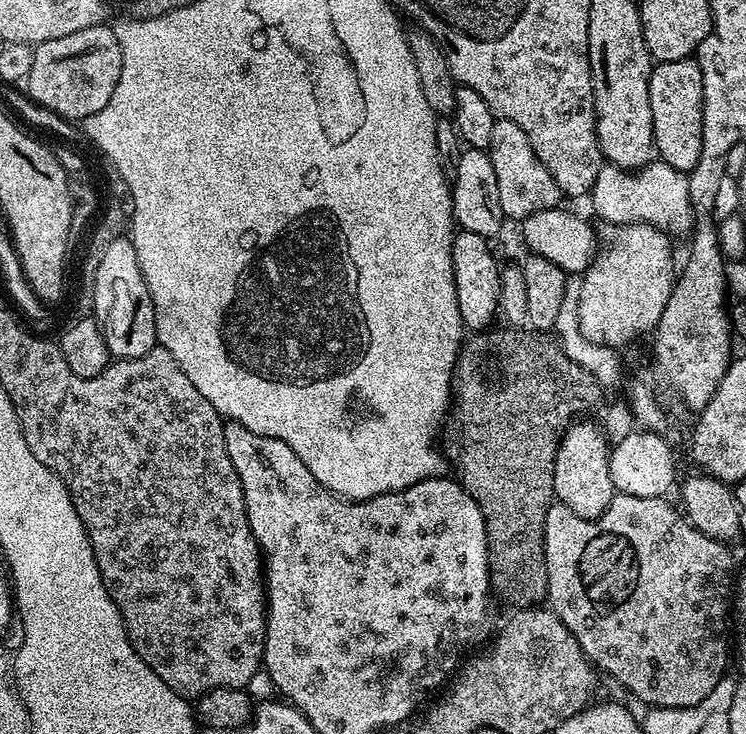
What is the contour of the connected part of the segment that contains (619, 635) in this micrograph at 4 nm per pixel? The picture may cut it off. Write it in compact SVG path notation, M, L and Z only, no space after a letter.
M621 494L613 495L610 506L598 520L587 520L575 516L571 510L559 502L553 503L545 518L544 528L544 554L545 566L548 571L547 603L556 617L564 623L566 630L574 634L578 646L588 657L589 661L601 673L613 676L632 696L637 696L648 708L689 708L698 706L720 680L725 679L724 667L730 660L730 640L724 637L724 631L730 628L730 608L724 605L724 583L728 580L728 572L722 565L727 562L728 556L724 553L725 545L718 540L711 540L689 524L687 519L675 507L667 504L663 496L636 497Z

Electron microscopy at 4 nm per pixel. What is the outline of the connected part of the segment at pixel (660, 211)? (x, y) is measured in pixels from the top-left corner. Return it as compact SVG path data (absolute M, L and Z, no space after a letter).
M661 159L649 161L638 171L605 162L598 172L590 193L590 201L600 220L612 224L644 222L670 236L687 235L695 224L695 212L689 198L689 182L685 173L674 170Z

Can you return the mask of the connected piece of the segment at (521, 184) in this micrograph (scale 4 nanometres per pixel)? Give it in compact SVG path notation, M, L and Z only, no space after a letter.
M496 121L486 151L494 166L494 175L498 178L498 202L502 202L502 210L509 221L523 222L538 211L555 209L560 204L562 193L559 186L554 182L554 178L550 178L550 170L546 170L546 166L542 166L542 162L534 154L530 146L530 138L526 138L526 134L518 126L514 126L514 122Z

